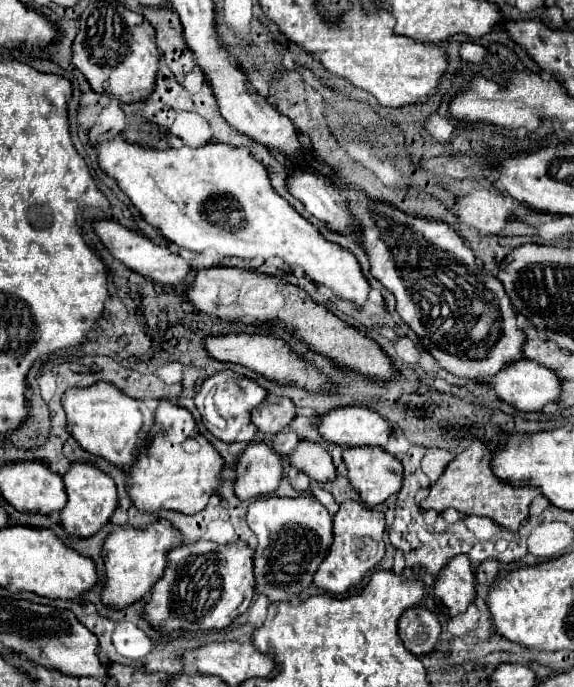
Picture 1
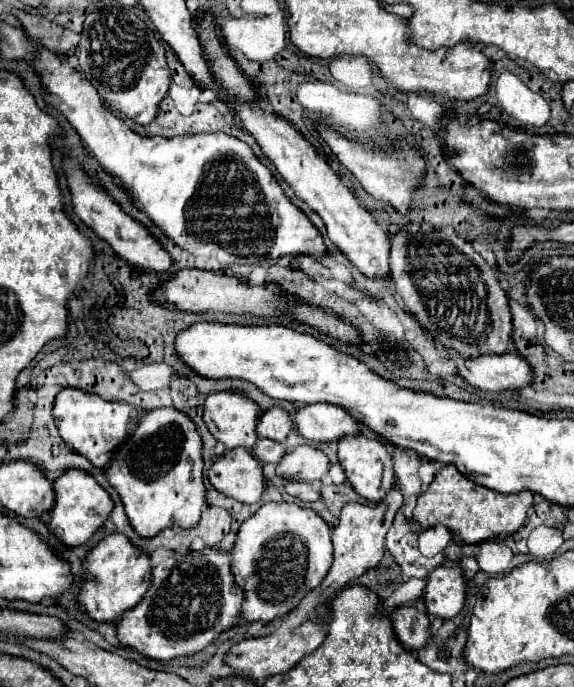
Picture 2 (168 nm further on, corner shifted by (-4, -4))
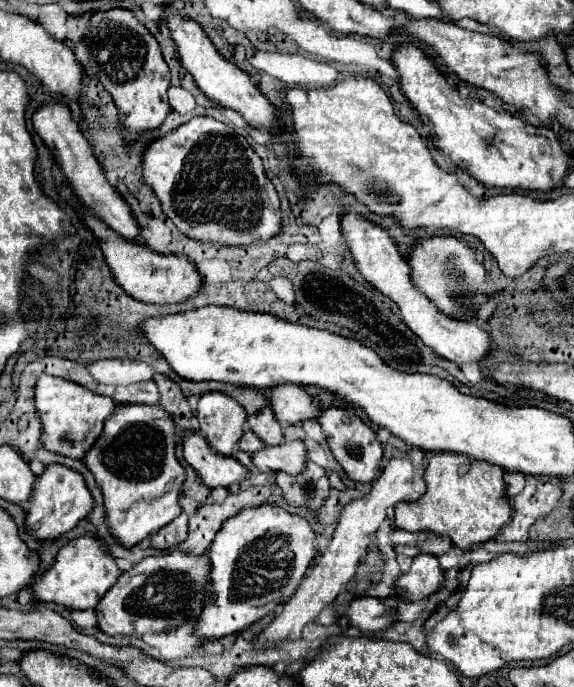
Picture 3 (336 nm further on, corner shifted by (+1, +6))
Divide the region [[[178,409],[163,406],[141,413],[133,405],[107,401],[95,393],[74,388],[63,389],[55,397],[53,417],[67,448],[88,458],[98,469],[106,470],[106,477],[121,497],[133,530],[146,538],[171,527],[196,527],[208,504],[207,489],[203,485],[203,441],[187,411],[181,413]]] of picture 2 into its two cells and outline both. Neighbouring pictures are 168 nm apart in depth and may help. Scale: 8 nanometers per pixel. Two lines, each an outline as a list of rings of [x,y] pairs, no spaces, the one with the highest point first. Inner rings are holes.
[[[74,388],[63,389],[53,407],[53,417],[67,448],[83,455],[98,469],[106,469],[110,458],[130,435],[137,430],[141,412],[121,401],[107,401],[95,393]]]
[[[163,406],[141,413],[137,430],[117,448],[105,469],[108,481],[121,497],[133,530],[146,538],[171,527],[196,527],[202,510],[208,504],[207,489],[203,485],[203,441],[187,411],[181,413],[178,409],[177,406]]]

